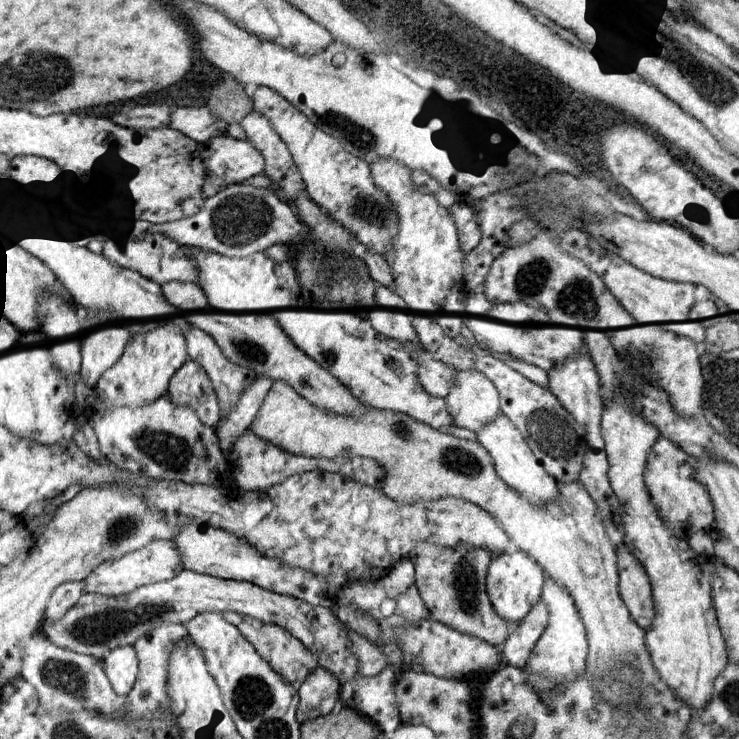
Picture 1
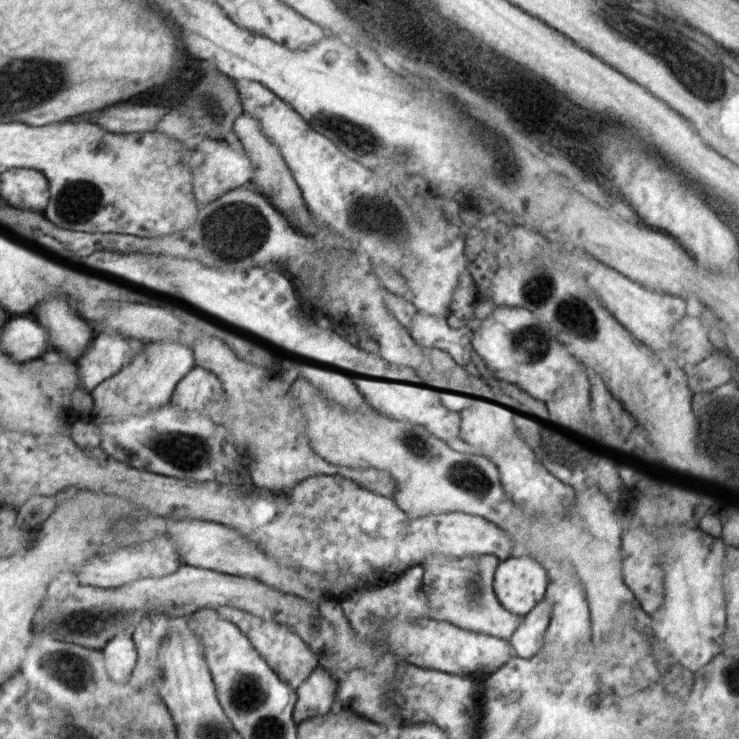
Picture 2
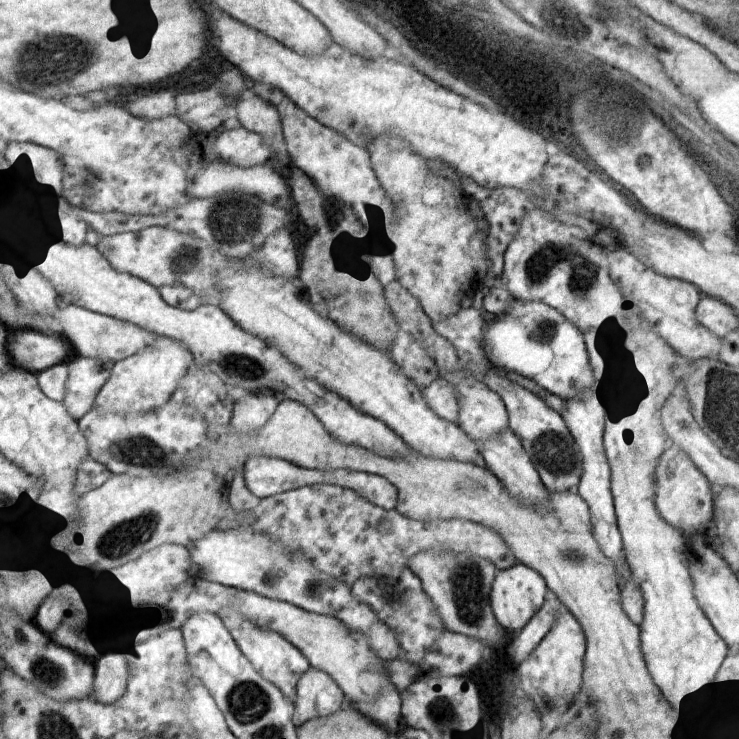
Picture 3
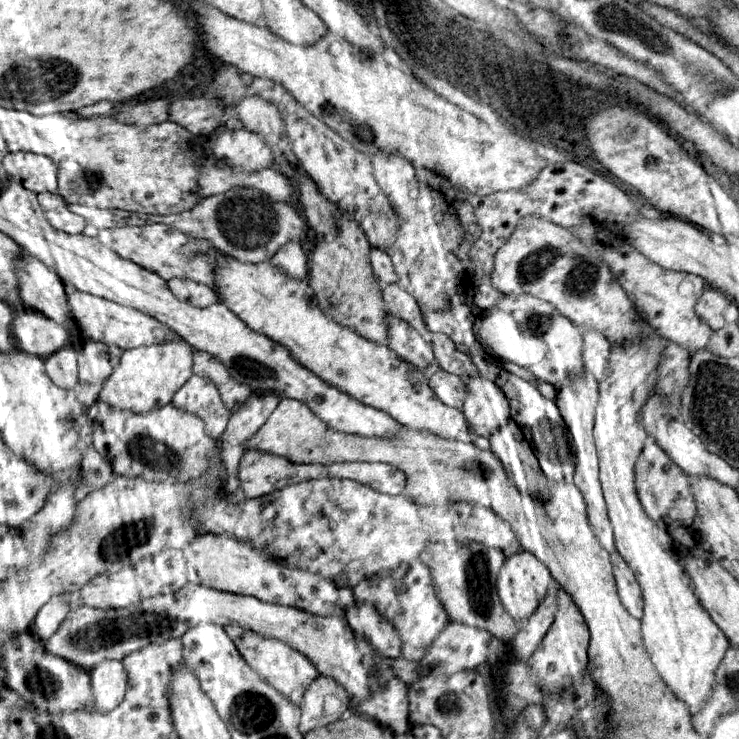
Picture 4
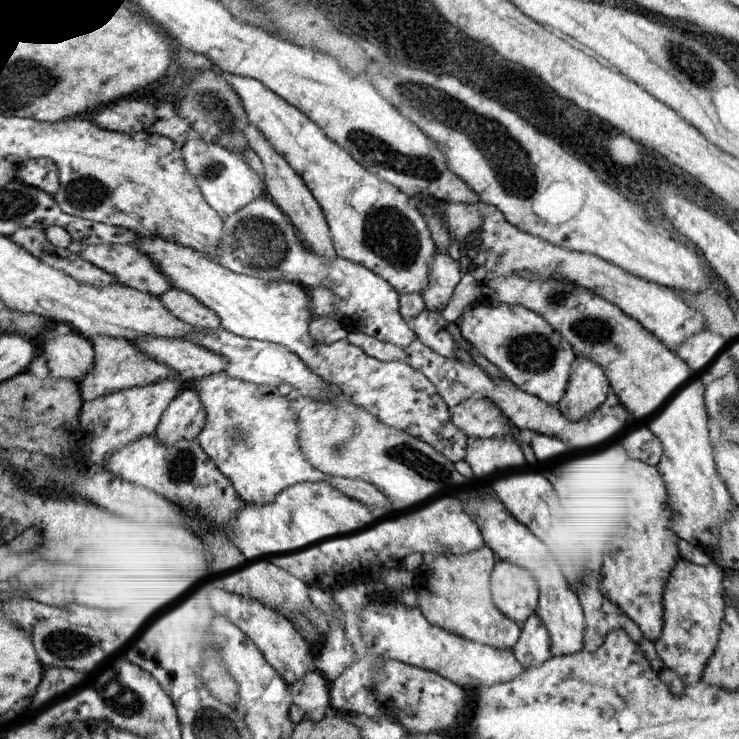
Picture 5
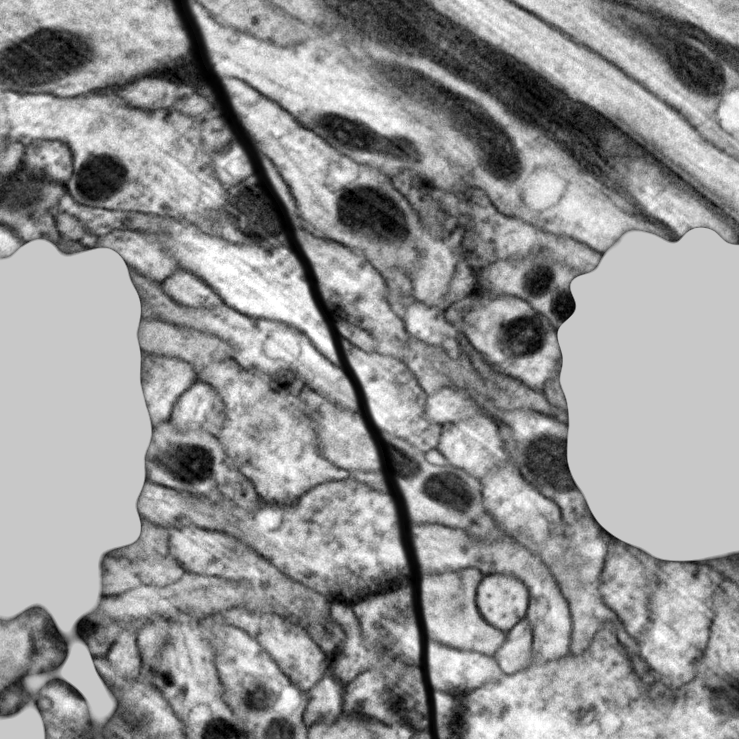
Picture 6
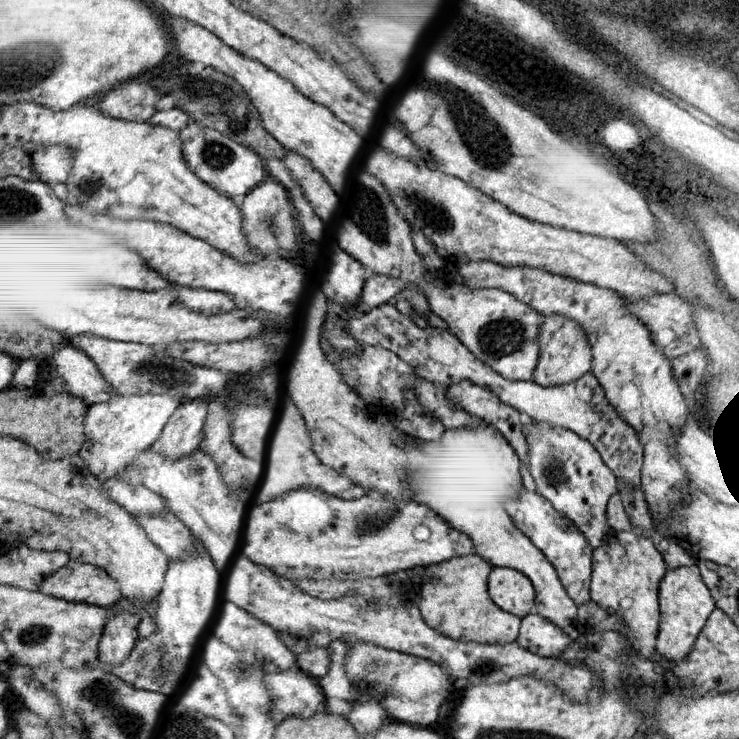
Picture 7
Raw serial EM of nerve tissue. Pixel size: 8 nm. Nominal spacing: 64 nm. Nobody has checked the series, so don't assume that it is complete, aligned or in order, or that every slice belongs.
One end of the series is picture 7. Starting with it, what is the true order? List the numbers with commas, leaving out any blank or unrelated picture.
7, 5, 6, 2, 1, 4, 3

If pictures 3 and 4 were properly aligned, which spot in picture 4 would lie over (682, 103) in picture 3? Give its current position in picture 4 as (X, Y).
(689, 108)

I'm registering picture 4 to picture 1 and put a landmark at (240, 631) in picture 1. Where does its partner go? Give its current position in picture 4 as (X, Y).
(239, 647)

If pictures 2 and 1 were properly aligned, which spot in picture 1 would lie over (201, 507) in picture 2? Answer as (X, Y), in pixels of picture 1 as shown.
(192, 512)

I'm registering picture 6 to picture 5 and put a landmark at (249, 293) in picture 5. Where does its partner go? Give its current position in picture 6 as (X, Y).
(251, 264)

